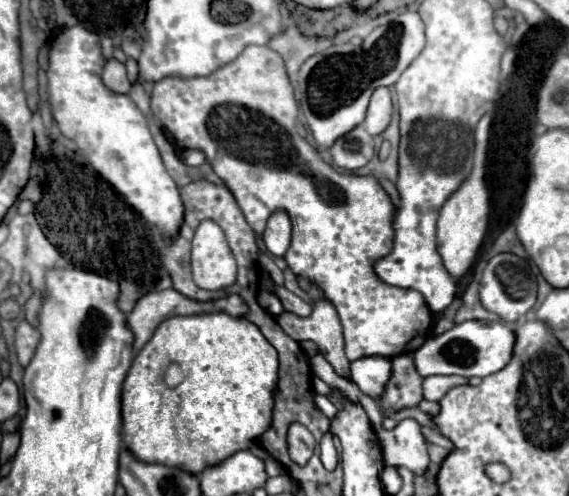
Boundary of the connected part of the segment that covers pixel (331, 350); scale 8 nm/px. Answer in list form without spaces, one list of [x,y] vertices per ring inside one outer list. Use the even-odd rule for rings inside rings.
[[[319,301],[313,305],[313,313],[303,319],[295,313],[281,313],[281,315],[294,315],[290,325],[281,325],[281,329],[293,337],[295,341],[313,341],[319,347],[319,353],[333,365],[339,377],[349,379],[349,365],[351,361],[345,357],[343,351],[343,331],[337,317],[337,311],[329,301]]]

